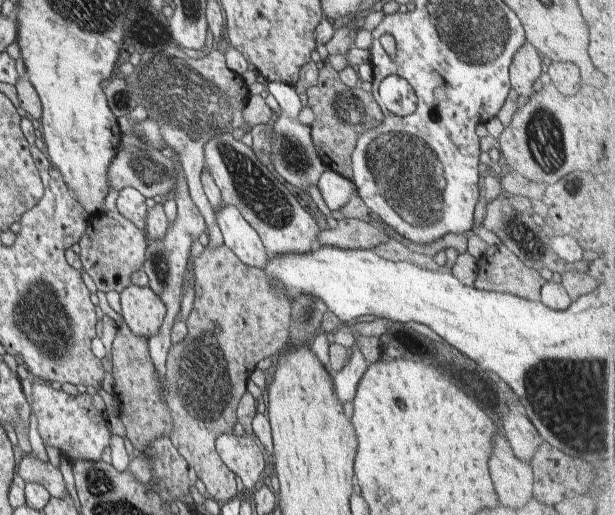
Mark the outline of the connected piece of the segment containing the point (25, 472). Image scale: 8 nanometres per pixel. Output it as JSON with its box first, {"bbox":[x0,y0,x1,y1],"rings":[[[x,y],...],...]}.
{"bbox":[17,452,66,498],"rings":[[[33,452],[22,457],[17,473],[25,483],[36,483],[50,493],[51,497],[64,498],[66,484],[59,468],[54,467],[50,461],[40,460]]]}

